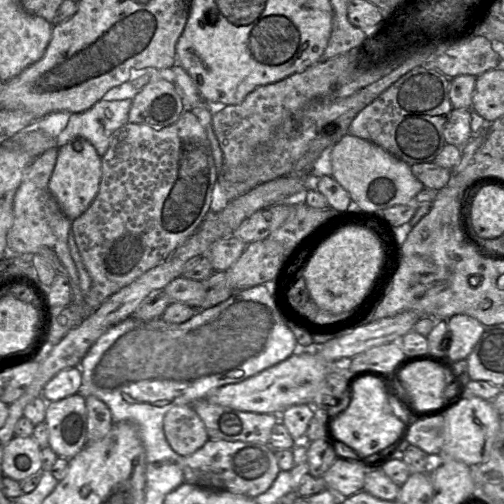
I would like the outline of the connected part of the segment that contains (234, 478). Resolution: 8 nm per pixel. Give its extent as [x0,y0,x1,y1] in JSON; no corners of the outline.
[182,439,280,498]

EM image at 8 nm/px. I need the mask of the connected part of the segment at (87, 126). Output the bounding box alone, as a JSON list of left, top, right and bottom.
[56,99,131,157]

